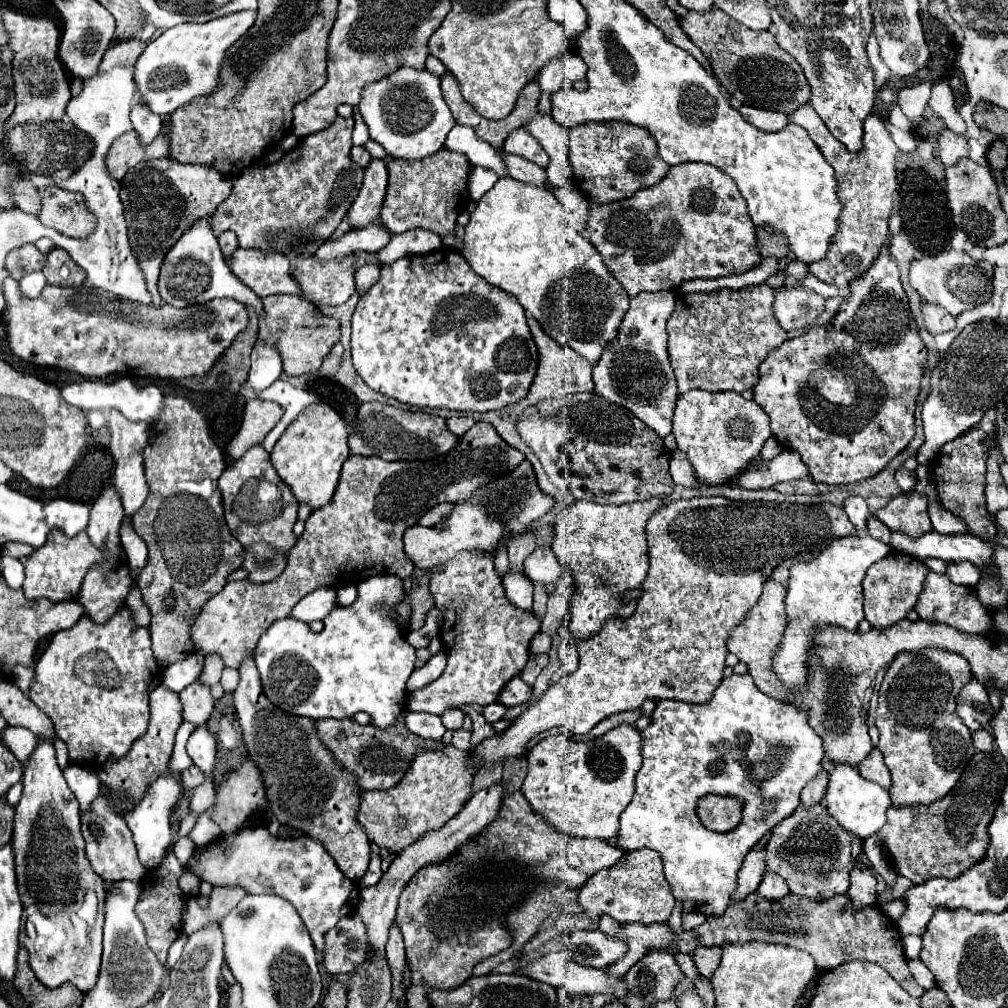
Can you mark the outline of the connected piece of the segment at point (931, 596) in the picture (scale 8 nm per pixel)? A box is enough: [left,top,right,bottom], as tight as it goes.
[914,572,994,634]

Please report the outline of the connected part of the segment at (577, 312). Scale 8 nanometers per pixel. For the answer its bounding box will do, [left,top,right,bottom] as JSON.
[462,178,630,364]

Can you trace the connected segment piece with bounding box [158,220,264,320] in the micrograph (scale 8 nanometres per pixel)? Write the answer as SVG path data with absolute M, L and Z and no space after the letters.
M200 220L196 226L192 226L192 230L188 230L176 242L176 246L172 246L172 252L166 254L164 266L160 270L160 282L158 282L162 300L174 308L186 308L186 306L194 306L194 304L206 304L214 298L232 298L232 300L238 300L242 304L250 304L252 308L256 308L256 314L262 320L262 314L264 314L262 298L258 294L254 294L248 286L244 286L230 272L230 268L218 248L218 240L212 234L208 222L210 220Z

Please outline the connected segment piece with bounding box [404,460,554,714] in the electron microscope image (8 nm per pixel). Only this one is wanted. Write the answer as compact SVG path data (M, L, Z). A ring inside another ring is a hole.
M528 460L502 480L480 486L470 500L454 504L440 526L412 526L404 536L404 550L414 566L430 570L430 594L444 614L440 640L446 646L448 666L440 680L408 696L408 710L442 714L464 704L486 706L498 700L504 684L522 672L528 662L528 646L540 630L534 612L520 610L504 594L502 578L494 570L494 552L504 534L524 534L532 522L554 506L554 498L538 488Z

